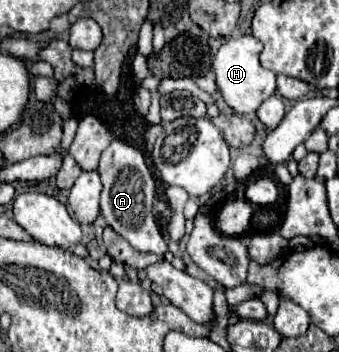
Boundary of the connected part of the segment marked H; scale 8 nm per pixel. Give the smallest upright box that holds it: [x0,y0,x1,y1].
[212,36,276,114]

